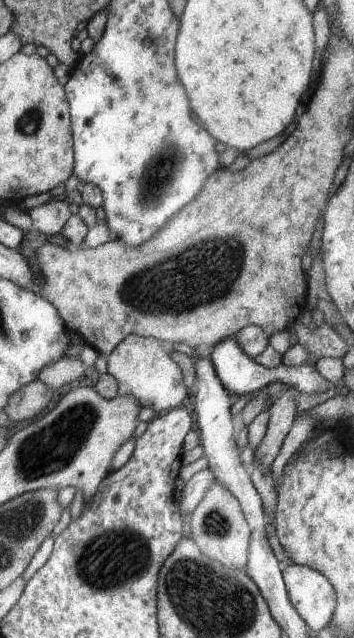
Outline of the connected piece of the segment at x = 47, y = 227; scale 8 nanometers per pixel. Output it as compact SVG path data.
M56 198L48 199L43 204L32 208L28 213L33 221L31 229L49 236L61 233L72 215L70 202L56 200Z

